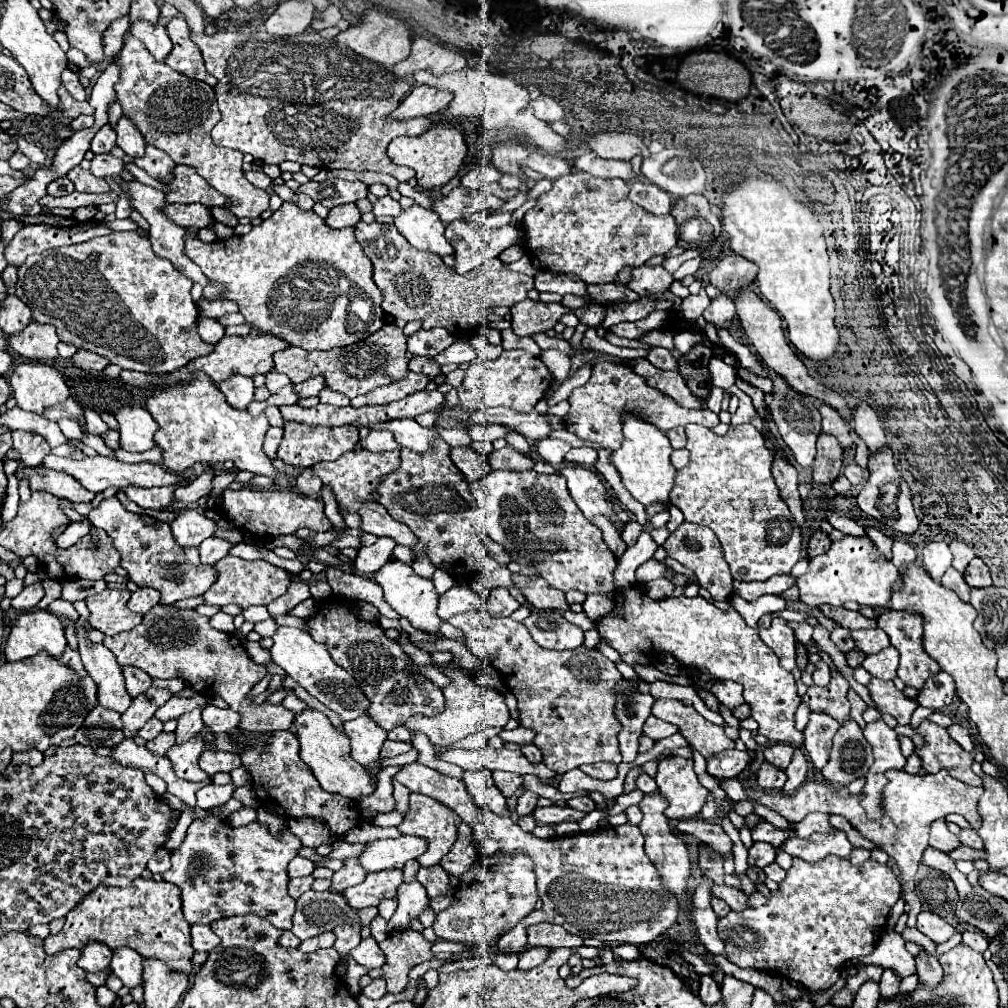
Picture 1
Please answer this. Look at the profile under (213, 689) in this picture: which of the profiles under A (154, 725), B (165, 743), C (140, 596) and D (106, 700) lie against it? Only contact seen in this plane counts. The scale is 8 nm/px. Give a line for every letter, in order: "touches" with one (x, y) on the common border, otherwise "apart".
A: apart
B: apart
C: touches (151, 609)
D: touches (113, 654)

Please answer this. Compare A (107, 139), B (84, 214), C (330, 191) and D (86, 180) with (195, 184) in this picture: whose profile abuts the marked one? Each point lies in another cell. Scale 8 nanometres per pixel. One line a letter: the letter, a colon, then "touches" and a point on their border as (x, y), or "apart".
A: apart
B: apart
C: apart
D: apart

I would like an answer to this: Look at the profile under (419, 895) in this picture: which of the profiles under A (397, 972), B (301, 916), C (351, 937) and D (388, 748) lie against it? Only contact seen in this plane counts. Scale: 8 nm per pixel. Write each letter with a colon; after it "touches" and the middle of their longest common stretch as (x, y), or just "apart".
A: touches (398, 931)
B: apart
C: apart
D: apart

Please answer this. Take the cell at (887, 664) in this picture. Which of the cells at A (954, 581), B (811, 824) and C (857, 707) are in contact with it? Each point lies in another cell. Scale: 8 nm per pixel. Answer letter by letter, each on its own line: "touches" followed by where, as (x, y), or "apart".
A: apart
B: apart
C: apart

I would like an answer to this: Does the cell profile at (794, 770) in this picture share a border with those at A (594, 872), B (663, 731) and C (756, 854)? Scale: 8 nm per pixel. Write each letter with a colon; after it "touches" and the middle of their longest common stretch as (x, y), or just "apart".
A: apart
B: apart
C: apart

